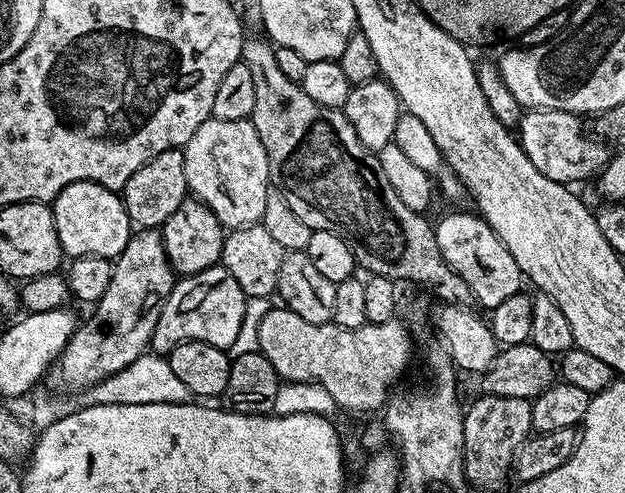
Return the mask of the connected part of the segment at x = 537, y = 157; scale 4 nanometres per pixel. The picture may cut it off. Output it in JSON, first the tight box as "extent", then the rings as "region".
{"extent":[517,109,609,184],"region":[[[524,109],[523,120],[517,127],[519,146],[533,160],[533,168],[564,184],[576,184],[586,178],[594,179],[600,170],[606,168],[609,161],[609,149],[606,141],[583,134],[584,119],[578,114],[560,110]]]}

